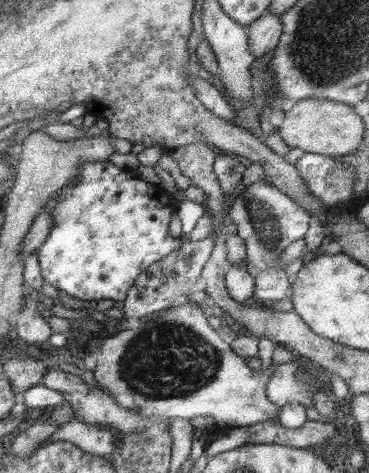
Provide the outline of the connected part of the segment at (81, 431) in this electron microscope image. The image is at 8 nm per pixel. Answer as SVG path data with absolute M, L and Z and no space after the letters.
M75 416L53 432L46 442L66 441L95 457L109 457L118 446L118 436L95 424L78 422Z

